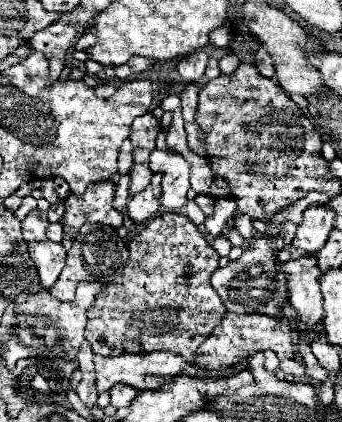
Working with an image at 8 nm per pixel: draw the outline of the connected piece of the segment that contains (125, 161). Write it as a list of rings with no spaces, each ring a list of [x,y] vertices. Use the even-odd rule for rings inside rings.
[[[125,140],[119,148],[119,174],[129,174],[131,164],[133,164],[133,146],[131,140]]]

